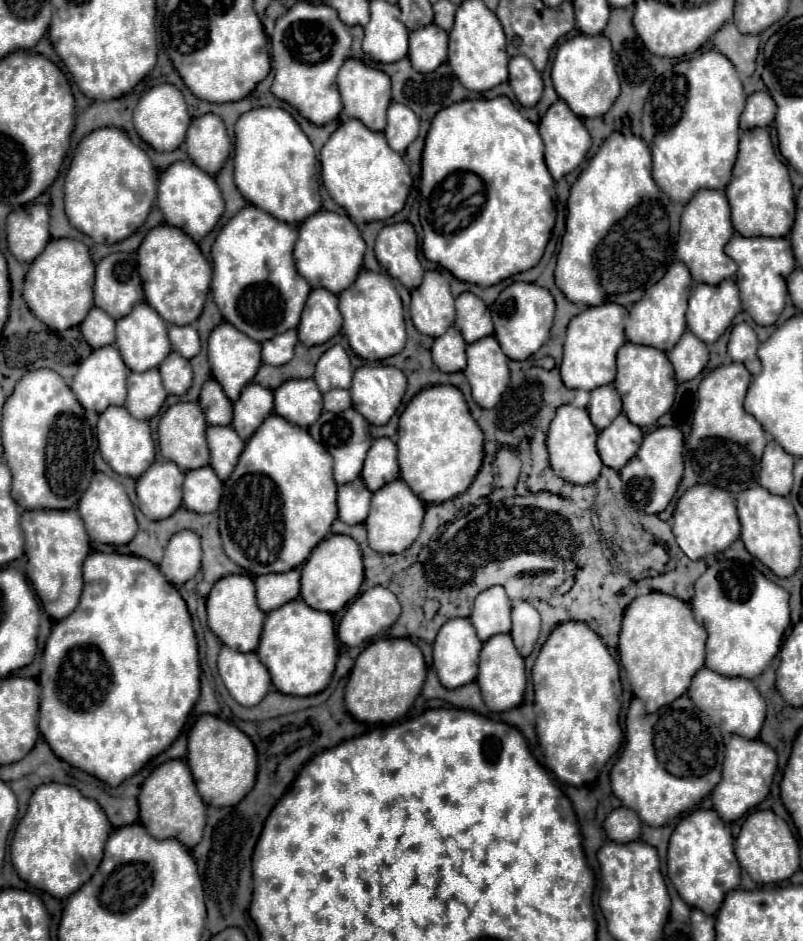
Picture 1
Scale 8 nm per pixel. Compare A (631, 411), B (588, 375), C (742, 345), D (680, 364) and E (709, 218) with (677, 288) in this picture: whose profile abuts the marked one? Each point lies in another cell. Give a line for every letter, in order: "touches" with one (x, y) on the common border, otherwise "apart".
A: touches (647, 345)
B: touches (624, 326)
C: apart
D: touches (677, 341)
E: touches (687, 269)

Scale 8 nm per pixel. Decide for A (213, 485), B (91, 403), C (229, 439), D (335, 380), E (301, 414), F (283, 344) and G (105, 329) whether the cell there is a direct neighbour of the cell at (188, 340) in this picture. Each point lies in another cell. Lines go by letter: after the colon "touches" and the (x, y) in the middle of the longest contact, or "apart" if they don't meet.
A: apart
B: apart
C: apart
D: apart
E: apart
F: apart
G: apart

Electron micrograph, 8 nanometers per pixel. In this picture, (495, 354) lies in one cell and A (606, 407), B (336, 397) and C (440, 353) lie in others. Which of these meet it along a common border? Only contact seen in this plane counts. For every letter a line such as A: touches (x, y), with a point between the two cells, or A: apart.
A: apart
B: apart
C: touches (466, 357)

